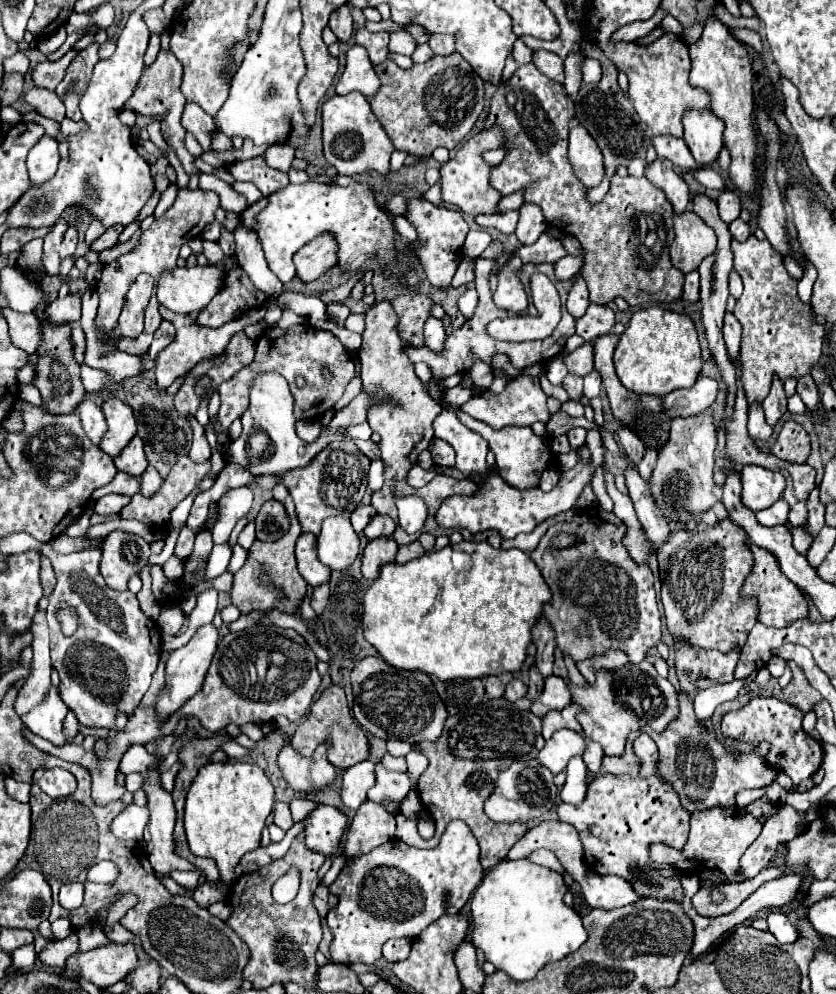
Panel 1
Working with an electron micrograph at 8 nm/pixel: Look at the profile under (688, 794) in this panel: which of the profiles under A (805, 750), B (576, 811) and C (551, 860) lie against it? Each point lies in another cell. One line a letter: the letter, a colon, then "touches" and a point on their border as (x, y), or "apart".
A: touches (770, 764)
B: touches (666, 780)
C: apart

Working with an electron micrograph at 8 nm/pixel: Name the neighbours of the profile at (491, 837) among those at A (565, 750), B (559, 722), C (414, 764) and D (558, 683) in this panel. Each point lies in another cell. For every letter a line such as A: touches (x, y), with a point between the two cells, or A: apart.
A: touches (540, 749)
B: touches (541, 730)
C: touches (426, 766)
D: touches (532, 712)

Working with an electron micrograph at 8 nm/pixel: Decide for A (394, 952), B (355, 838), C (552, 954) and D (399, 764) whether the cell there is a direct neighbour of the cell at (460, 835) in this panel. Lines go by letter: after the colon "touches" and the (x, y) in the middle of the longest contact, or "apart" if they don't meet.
A: touches (393, 938)
B: touches (370, 851)
C: touches (476, 886)
D: apart

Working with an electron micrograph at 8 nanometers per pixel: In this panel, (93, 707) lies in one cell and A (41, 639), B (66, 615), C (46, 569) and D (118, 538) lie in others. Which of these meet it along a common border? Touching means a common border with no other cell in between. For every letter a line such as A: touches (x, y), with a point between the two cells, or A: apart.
A: touches (49, 638)
B: touches (61, 625)
C: touches (54, 573)
D: touches (104, 578)

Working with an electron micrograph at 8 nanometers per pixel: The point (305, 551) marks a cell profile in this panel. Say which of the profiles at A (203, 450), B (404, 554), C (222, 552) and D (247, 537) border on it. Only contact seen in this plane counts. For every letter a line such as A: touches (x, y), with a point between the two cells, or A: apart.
A: apart
B: apart
C: apart
D: apart

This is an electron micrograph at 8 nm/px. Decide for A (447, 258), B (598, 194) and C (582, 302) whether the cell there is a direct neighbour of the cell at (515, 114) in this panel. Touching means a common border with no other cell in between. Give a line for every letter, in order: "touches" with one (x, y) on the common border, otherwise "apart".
A: apart
B: touches (602, 198)
C: touches (586, 285)

